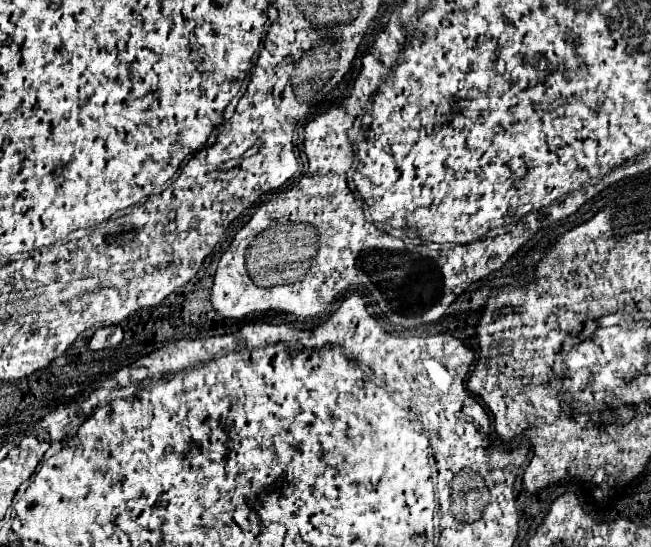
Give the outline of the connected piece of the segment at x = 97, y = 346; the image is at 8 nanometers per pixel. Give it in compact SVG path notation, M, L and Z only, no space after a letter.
M110 325L110 327L104 327L104 329L98 329L94 333L94 337L90 339L88 347L92 351L100 351L100 349L112 349L116 347L124 337L124 329L120 325Z

